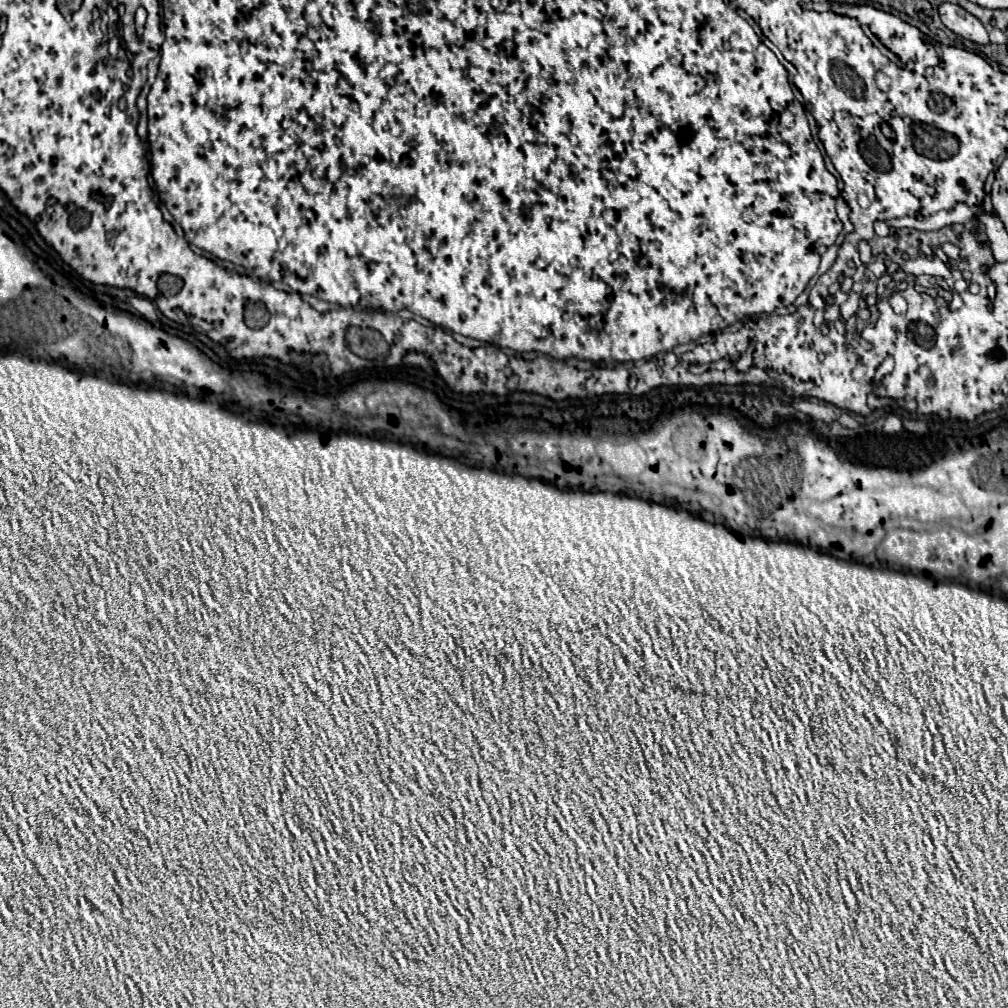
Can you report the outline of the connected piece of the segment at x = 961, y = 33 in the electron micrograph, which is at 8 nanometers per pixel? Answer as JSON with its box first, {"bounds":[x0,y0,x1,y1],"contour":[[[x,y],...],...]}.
{"bounds":[940,3,988,45],"contour":[[[944,3],[940,5],[940,19],[942,23],[954,31],[958,37],[968,39],[972,43],[980,43],[980,45],[988,45],[988,31],[986,27],[968,11],[964,11],[960,5],[952,5],[952,3]]]}

